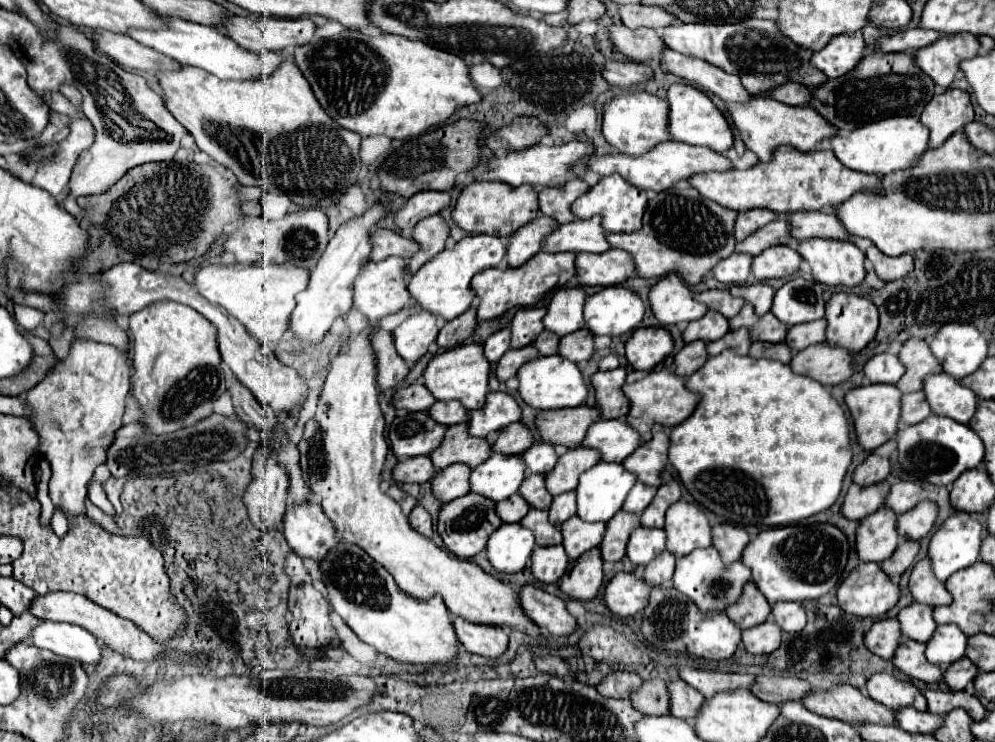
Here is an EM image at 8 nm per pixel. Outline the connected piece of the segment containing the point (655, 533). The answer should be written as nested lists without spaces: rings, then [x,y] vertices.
[[[639,527],[629,537],[627,557],[637,567],[645,567],[651,559],[655,559],[659,553],[665,551],[665,541],[667,541],[667,535],[663,529]]]

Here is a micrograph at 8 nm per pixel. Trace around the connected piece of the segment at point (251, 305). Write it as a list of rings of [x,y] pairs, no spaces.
[[[205,265],[195,273],[197,291],[235,315],[259,343],[275,343],[287,331],[295,295],[307,287],[309,271],[293,265]]]

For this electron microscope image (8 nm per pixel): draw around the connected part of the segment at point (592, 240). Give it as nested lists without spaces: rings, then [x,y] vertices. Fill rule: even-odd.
[[[595,215],[587,221],[575,219],[567,225],[559,225],[545,241],[543,251],[559,253],[559,251],[589,251],[589,253],[603,253],[609,249],[605,241],[605,231],[601,227],[601,217]]]

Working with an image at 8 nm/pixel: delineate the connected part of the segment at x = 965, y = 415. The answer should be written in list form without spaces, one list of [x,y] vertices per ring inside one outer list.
[[[947,373],[927,375],[923,387],[935,415],[951,417],[967,425],[979,407],[979,397]]]

